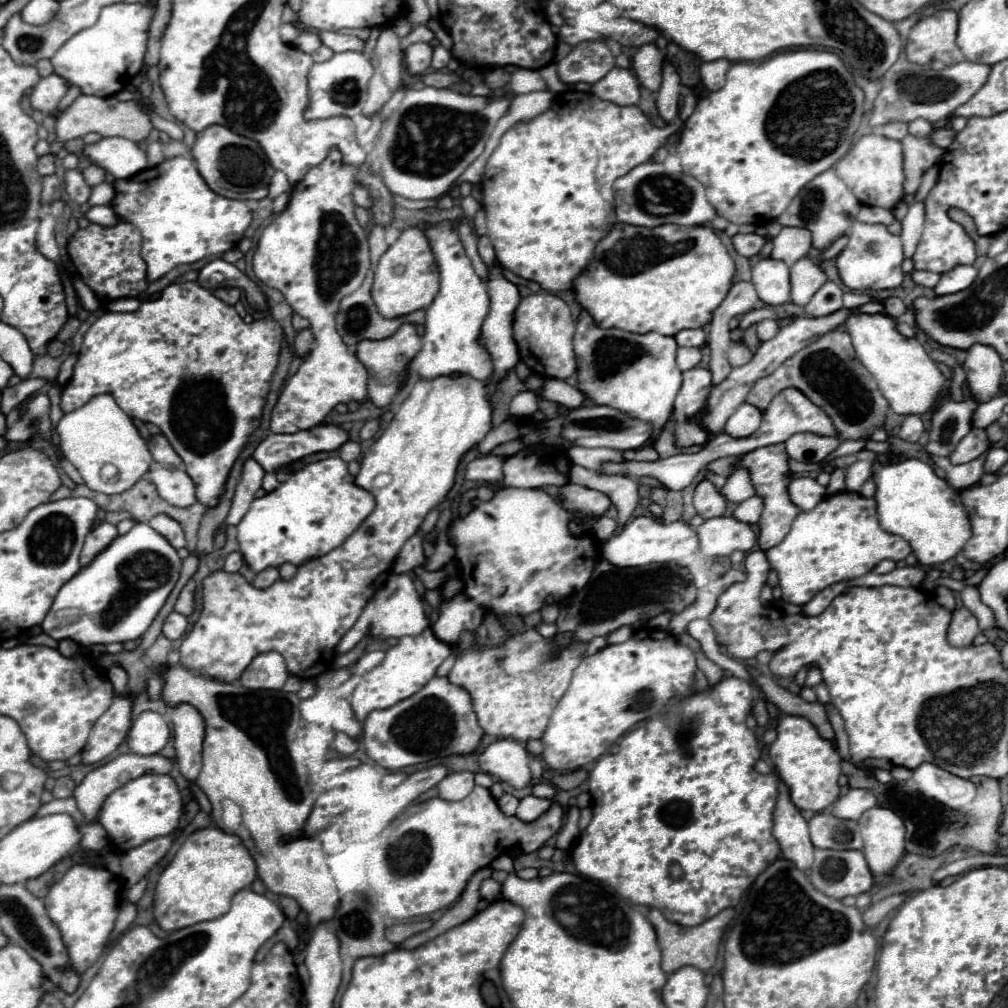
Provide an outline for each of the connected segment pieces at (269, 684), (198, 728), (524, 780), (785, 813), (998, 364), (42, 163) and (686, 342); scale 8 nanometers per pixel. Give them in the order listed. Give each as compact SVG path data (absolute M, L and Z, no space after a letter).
M277 651L257 655L241 673L239 683L249 689L281 689L289 677L285 659Z
M189 703L171 707L173 739L177 751L177 765L187 779L197 779L201 771L201 749L205 739L205 719Z
M499 739L491 743L479 755L479 767L485 773L493 775L497 781L511 785L513 789L533 785L533 775L529 769L529 753L519 741Z
M779 783L779 797L773 811L773 837L779 841L783 857L793 861L797 869L809 873L815 847L809 839L807 821L789 799L789 787L785 783Z
M979 343L973 345L967 351L965 371L971 385L971 393L979 401L989 401L997 395L1003 375L1003 359L997 355L993 347Z
M43 155L43 157L39 157L39 163L37 163L37 171L39 171L41 175L53 175L53 173L55 173L53 155Z
M683 329L675 335L679 347L703 347L707 343L707 335L703 329Z

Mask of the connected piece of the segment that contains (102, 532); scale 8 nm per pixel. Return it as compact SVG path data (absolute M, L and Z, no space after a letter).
M101 523L97 525L85 539L83 551L81 551L81 565L89 565L101 551L105 551L105 547L109 547L109 543L117 537L117 527L111 523Z

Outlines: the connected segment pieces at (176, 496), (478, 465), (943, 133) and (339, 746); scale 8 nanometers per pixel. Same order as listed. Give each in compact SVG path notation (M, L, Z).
M161 467L149 473L149 479L155 483L159 495L177 507L189 507L197 503L195 483L185 471L173 467Z
M487 455L487 457L475 459L467 465L465 479L481 481L481 483L501 483L503 463L505 463L505 457L499 457L499 455Z
M939 129L939 131L933 131L931 133L931 139L935 141L935 145L939 145L943 149L949 147L949 143L953 141L953 137L955 137L955 131L953 129Z
M337 733L335 735L335 741L333 741L333 747L335 747L337 753L349 757L349 755L353 755L359 749L359 743L357 743L357 739L351 739L345 733Z

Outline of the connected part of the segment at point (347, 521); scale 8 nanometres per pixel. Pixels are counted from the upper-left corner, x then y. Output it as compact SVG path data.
M339 456L305 465L275 491L255 499L237 525L237 543L245 563L255 571L281 567L283 563L301 565L339 547L373 511L375 499L369 491L355 485Z

